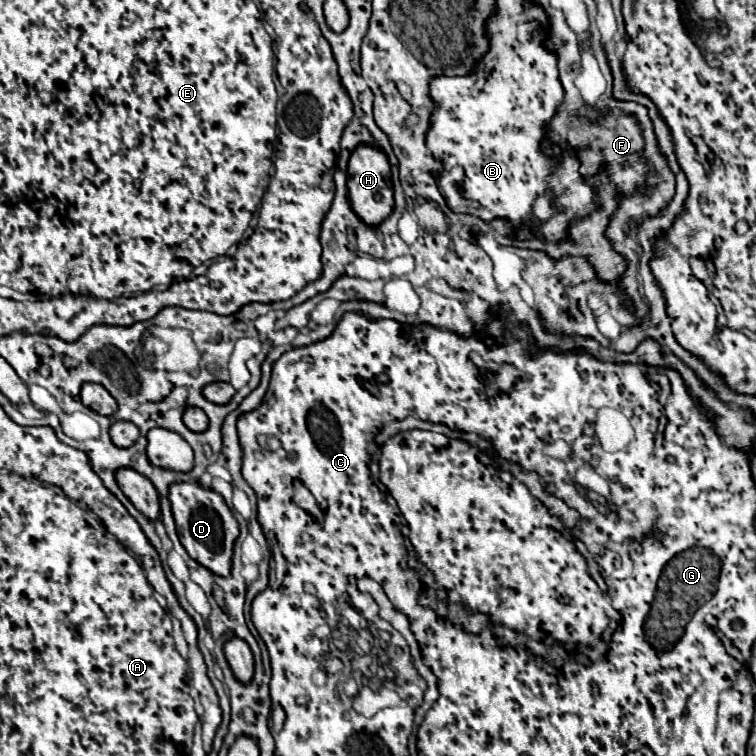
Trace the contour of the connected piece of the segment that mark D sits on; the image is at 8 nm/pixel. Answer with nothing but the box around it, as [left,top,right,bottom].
[168,481,238,577]

